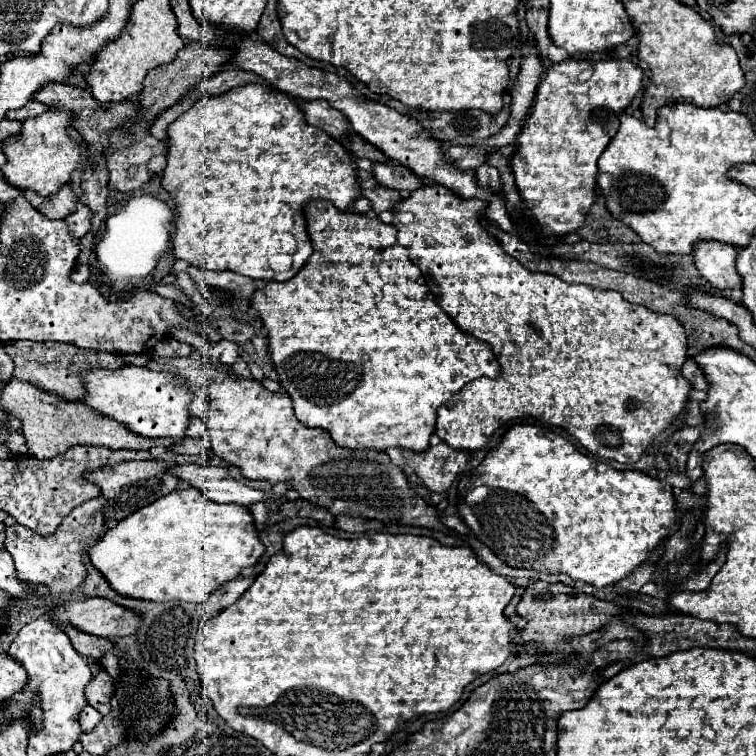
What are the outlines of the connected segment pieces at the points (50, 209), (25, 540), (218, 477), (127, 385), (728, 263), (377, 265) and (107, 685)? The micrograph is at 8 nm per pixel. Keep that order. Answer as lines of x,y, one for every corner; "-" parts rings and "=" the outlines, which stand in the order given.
67,183
61,191
49,197
37,197
33,191
25,191
23,195
39,213
43,213
49,219
65,219
75,209
75,193
71,189
71,183
=
101,497
89,499
77,505
57,527
51,537
41,537
23,525
5,527
5,549
15,559
17,579
23,583
39,583
49,589
51,595
67,595
75,591
85,579
83,553
101,539
105,517
103,517
105,501
=
189,463
189,465
173,465
167,473
201,489
215,503
237,503
247,507
251,503
265,501
263,491
251,489
235,481
223,467
203,467
=
127,365
115,371
105,371
105,369
85,371
83,383
85,383
83,403
93,407
93,411
97,411
99,415
123,423
129,431
149,439
185,437
185,429
189,425
187,407
191,403
191,391
185,389
185,381
175,379
173,373
=
701,241
693,249
693,263
699,275
721,291
733,291
741,287
741,277
735,271
737,249
733,245
721,245
717,241
=
311,199
303,205
303,215
307,221
307,233
313,243
313,255
307,259
303,269
289,281
283,283
265,283
261,289
257,289
251,295
251,307
257,311
259,319
263,321
263,327
267,329
269,337
269,353
273,367
279,375
279,383
285,391
289,391
289,397
293,399
293,409
297,419
307,427
319,427
325,429
333,441
347,449
375,449
385,451
389,447
399,449
413,449
413,451
425,451
429,447
429,439
435,431
435,417
437,407
441,407
447,399
451,399
455,393
463,389
473,379
479,377
499,377
501,369
499,363
487,343
477,341
475,337
463,333
451,317
437,305
433,293
429,291
423,275
419,275
419,267
413,265
407,257
407,251
397,243
397,229
395,225
387,225
379,221
379,217
367,217
361,213
345,211
341,213
335,209
333,203
327,199
=
105,669
95,675
87,687
85,687
85,697
91,707
95,707
101,715
107,715
111,711
111,695
113,695
113,681

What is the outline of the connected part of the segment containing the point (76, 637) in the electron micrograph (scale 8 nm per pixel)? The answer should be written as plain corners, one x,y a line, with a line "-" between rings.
67,625
67,629
63,629
67,633
67,637
71,639
73,647
77,649
79,655
83,657
93,657
93,659
101,659
109,649
113,649
113,643
109,643
109,639
103,637
93,637
93,635
85,635
81,631
77,631
75,627

